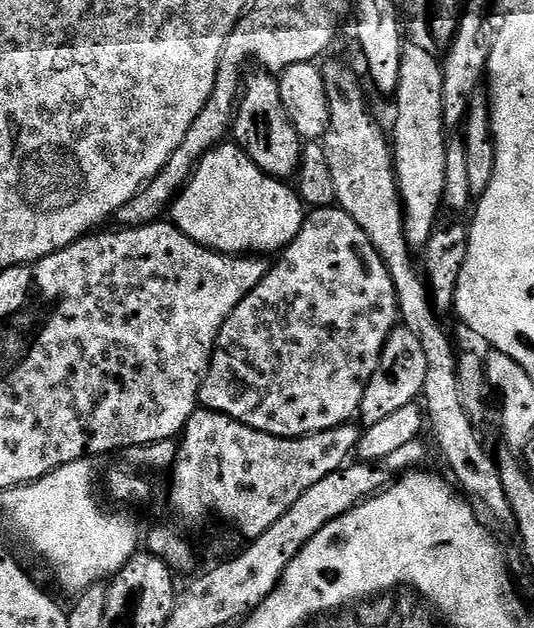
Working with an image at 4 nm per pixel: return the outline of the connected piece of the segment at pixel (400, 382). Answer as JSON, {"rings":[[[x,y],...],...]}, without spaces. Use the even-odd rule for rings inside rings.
{"rings":[[[403,326],[395,328],[394,333],[386,341],[386,349],[382,351],[380,362],[364,390],[361,423],[369,426],[383,422],[384,418],[396,414],[396,410],[415,403],[423,395],[422,387],[425,384],[426,373],[428,361],[424,356],[423,347],[420,346],[420,340]]]}

